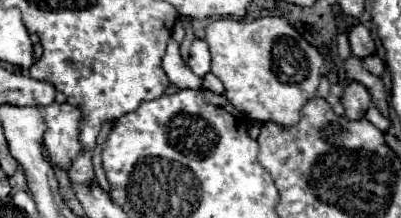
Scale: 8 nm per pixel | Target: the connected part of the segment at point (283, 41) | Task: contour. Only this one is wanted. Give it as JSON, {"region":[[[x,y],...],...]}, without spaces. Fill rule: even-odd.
{"region":[[[285,17],[255,21],[217,19],[205,27],[211,53],[211,73],[225,85],[225,97],[253,121],[275,121],[283,127],[301,119],[301,107],[317,91],[323,57]]]}

